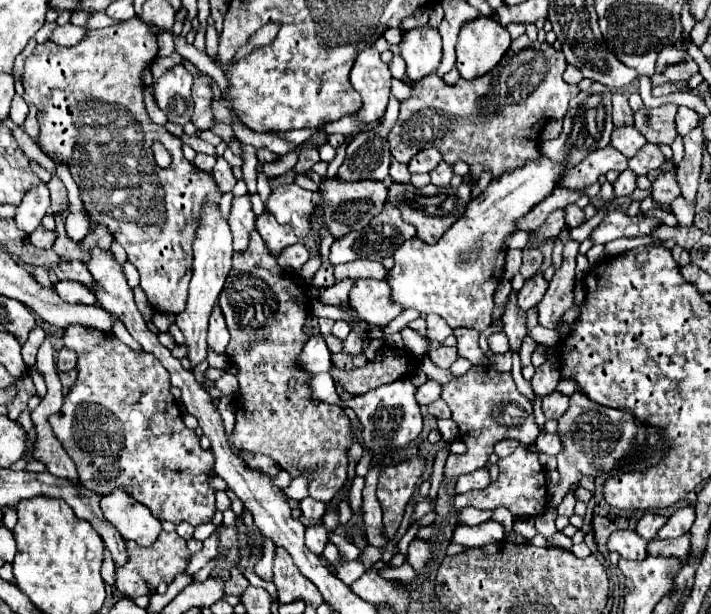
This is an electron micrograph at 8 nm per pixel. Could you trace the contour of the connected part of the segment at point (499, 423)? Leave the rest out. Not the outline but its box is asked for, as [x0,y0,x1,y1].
[442,366,542,480]

